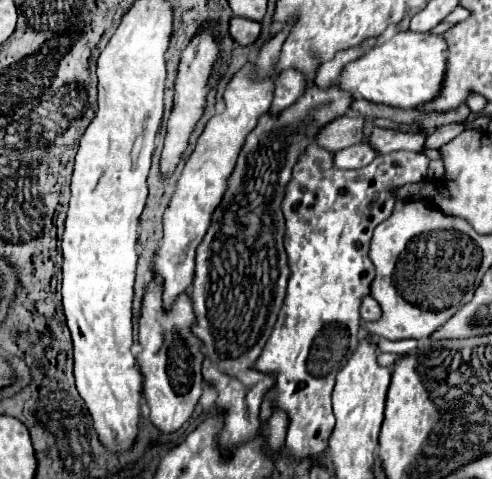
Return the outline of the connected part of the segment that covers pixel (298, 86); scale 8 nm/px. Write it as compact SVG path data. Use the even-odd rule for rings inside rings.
M288 68L278 74L276 78L276 90L274 90L274 102L270 106L272 116L278 116L282 110L290 108L298 98L304 96L308 88L308 80L300 70Z

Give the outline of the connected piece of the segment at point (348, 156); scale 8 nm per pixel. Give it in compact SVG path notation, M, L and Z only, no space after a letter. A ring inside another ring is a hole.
M356 144L350 148L344 148L340 152L334 152L334 166L340 170L354 170L354 168L364 168L376 158L376 152L368 148L368 144Z

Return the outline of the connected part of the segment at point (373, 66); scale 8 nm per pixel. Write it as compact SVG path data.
M398 32L388 42L374 46L362 58L346 64L338 76L338 84L354 98L364 98L374 104L394 108L418 108L440 92L446 54L448 46L444 44L442 36L428 32Z

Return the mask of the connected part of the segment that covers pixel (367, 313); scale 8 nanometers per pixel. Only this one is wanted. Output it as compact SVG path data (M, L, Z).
M364 296L362 304L360 304L360 316L362 316L362 320L378 320L380 306L376 304L376 300L372 300L370 296Z

